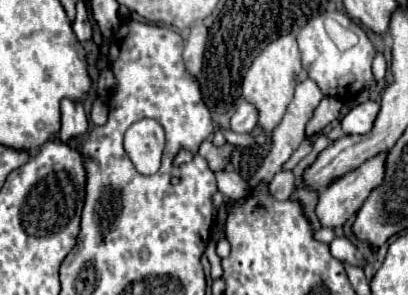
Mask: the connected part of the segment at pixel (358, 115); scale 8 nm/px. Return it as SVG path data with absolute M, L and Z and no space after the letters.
M366 100L358 106L354 106L342 120L342 130L346 134L368 134L374 126L374 120L378 116L380 104L374 100Z

